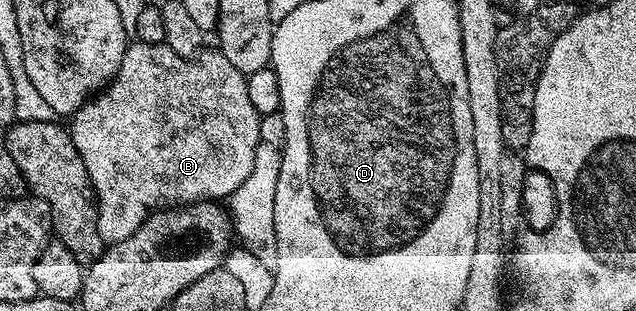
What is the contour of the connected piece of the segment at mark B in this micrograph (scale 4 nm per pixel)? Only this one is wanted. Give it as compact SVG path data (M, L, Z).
M135 41L128 46L125 57L111 82L94 97L88 99L83 108L75 112L69 123L71 140L77 153L81 155L81 161L85 161L91 189L95 193L97 233L101 233L104 244L120 243L125 241L125 237L133 237L133 233L137 233L137 229L141 229L141 225L151 216L151 213L160 210L164 205L186 205L226 200L238 189L241 181L245 181L245 177L249 177L249 173L253 173L253 161L257 157L257 149L260 145L260 116L257 109L253 109L253 104L249 102L249 93L245 90L246 84L247 77L237 69L233 69L229 57L225 57L218 49L204 50L194 61L188 61L179 57L177 53L173 53L173 49L169 49L166 42L147 44Z

